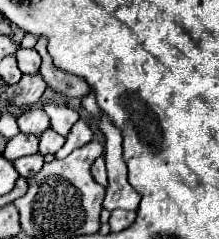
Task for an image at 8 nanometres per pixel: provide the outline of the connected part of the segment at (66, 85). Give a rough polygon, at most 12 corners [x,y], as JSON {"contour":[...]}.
{"contour":[[37,41],[43,59],[39,73],[53,91],[83,99],[91,89],[81,77],[59,71],[47,53],[47,41]]}

